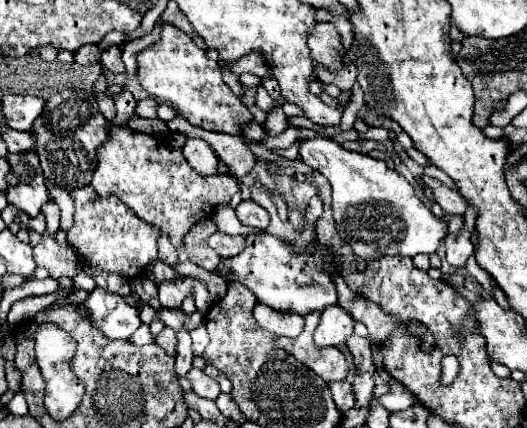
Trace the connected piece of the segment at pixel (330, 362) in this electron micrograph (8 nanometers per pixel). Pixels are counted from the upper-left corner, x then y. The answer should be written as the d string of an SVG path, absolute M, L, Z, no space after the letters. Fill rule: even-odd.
M320 313L306 315L304 331L296 339L288 337L276 337L276 345L280 349L290 351L298 361L302 361L306 367L310 367L314 373L318 373L326 383L332 381L344 381L348 375L348 363L340 349L336 347L316 347L312 333L316 329L316 321L320 319Z

